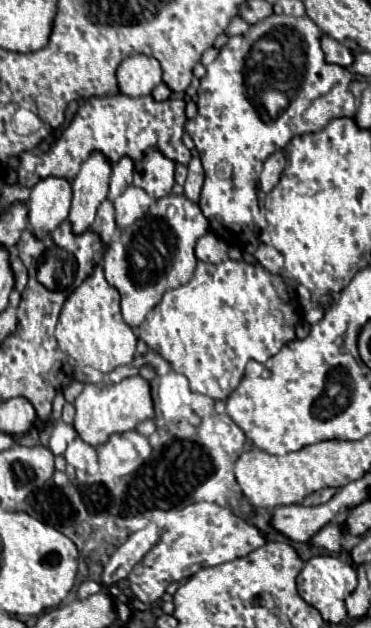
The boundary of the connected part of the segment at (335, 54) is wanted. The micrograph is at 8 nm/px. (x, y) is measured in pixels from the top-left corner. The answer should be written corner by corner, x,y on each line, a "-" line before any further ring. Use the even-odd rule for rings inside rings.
321,35
321,49
325,53
325,61
331,65
339,65
339,67
347,69
355,61
353,51
329,35

